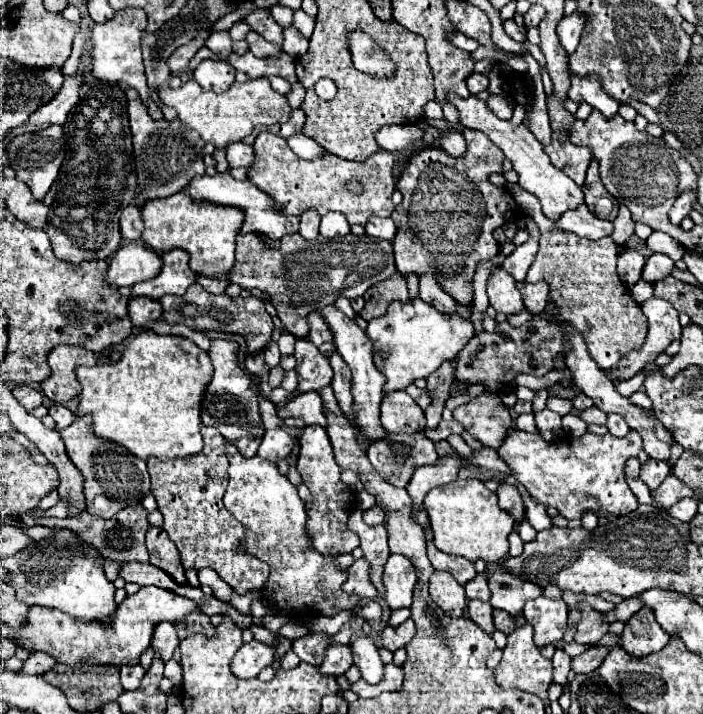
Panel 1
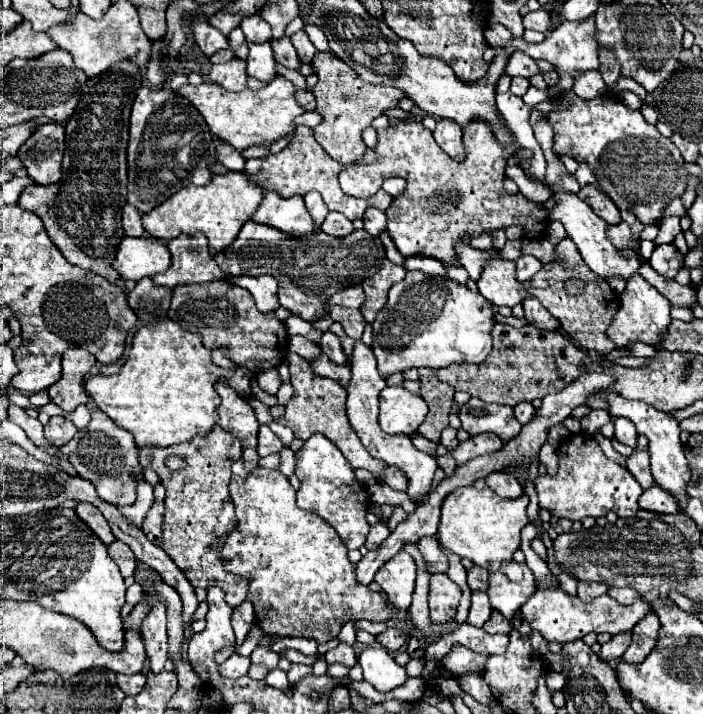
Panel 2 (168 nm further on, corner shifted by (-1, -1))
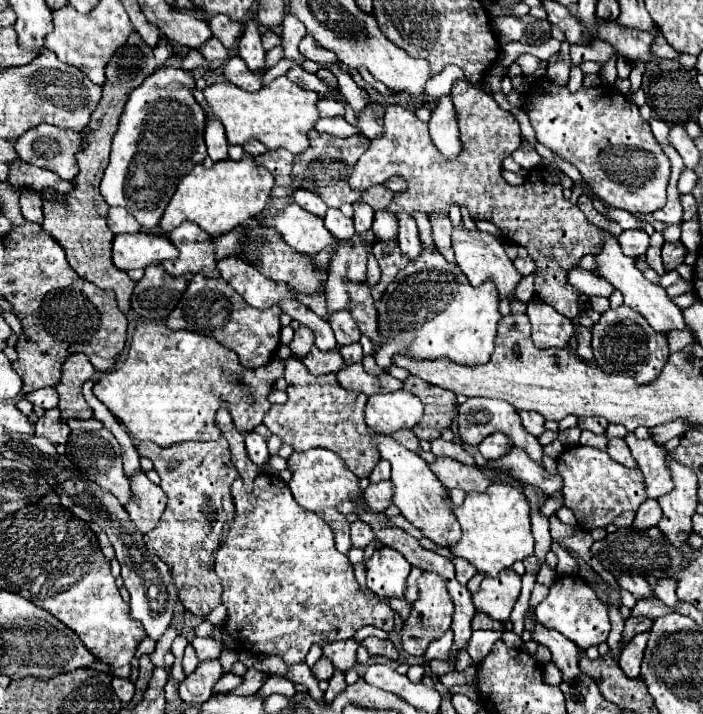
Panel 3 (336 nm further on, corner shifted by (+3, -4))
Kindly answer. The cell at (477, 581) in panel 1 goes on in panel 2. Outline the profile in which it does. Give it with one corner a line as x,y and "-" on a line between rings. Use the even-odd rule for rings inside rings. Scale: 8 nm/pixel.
474,567
468,571
468,587
472,591
486,591
488,589
488,571
482,567

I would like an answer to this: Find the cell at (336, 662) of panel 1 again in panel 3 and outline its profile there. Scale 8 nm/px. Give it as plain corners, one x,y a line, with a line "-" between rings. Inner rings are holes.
350,638
350,640
340,640
340,642
334,642
334,644
328,644
322,650
324,650
324,656
328,656
338,670
346,672
356,662
358,646
360,646
360,642

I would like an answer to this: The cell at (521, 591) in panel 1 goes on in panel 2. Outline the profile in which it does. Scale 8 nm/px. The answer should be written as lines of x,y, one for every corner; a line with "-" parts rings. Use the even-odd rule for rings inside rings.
504,561
498,571
490,573
488,583
490,605
506,619
512,619
514,613
536,593
534,575
526,563

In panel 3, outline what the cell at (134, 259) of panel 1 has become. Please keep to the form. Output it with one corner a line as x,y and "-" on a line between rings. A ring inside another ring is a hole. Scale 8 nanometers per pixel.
118,234
112,244
112,258
116,268
132,270
146,268
150,264
158,264
170,258
176,258
178,250
170,244
168,236
156,234

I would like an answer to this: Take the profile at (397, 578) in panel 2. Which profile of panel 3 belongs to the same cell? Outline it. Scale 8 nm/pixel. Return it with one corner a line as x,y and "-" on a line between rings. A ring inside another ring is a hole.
382,546
364,562
366,564
366,586
386,598
402,598
404,584
410,574
410,564
394,548

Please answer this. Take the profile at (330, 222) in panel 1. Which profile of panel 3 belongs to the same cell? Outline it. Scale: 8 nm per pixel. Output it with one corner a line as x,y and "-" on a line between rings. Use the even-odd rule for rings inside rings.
328,208
326,216
324,216
324,222
326,222
326,228
338,238
338,240
348,240
354,236
354,224
352,224
352,218
344,216
340,210
336,208

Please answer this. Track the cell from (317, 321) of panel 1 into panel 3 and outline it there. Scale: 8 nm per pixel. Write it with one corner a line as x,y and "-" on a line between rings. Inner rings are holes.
356,342
356,344
350,344
350,346
340,346
340,354
344,358
346,364
354,364
354,362
362,362
362,346

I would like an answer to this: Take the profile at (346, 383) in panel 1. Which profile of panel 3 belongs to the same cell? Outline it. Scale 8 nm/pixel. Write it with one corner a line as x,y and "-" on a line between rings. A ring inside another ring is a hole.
228,256
226,260
218,260
218,268
220,268
220,274
222,278
254,308
270,308
272,304
278,304
282,308
282,312
290,314
294,320
302,322
304,326
308,326
314,336
316,336
316,346
322,348
322,350
332,350
336,348
336,338
334,338
334,332
330,328
330,324
326,320
322,320
320,316
316,316
310,308
306,308
304,304
300,304
300,300
294,300
294,296
290,296
290,286
288,284
282,284
282,282
274,282
266,276
262,276
256,268
252,268
248,262
244,262
242,258
236,258
236,256

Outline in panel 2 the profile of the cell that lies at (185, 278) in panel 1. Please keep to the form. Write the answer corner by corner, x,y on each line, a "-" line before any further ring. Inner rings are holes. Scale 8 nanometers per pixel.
202,233
198,235
180,235
168,243
172,265
168,271
152,277
156,285
174,289
176,285
192,285
216,281
222,277
216,261
208,253
208,241

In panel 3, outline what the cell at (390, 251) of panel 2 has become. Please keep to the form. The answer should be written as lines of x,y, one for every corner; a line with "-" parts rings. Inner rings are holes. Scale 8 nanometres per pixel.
378,210
374,216
372,230
378,240
392,240
398,234
398,220
394,214
390,214
386,210

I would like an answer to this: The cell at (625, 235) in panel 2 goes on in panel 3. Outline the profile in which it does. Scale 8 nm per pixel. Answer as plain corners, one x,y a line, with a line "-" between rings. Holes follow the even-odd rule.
624,230
618,236
618,242
620,242
622,252
626,256
638,258
638,256
644,256
646,254
648,244
650,244
650,236
644,230

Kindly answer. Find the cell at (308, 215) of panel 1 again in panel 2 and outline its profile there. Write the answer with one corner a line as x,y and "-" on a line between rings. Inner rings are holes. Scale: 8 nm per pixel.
312,191
312,193
308,193
308,195
304,197
304,201
306,201
306,209
308,209
308,213
310,213
312,221
320,227
320,225
324,223
326,215
328,215
328,207
324,205
324,201
322,201
320,193

